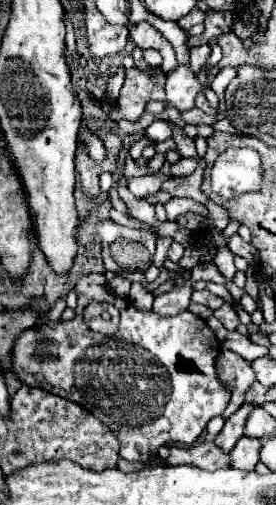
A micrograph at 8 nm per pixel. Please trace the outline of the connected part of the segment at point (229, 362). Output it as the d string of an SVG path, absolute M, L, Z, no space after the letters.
M220 350L218 360L216 360L216 368L218 368L218 378L232 392L232 400L222 414L224 418L230 418L244 404L244 392L246 392L246 388L252 386L256 376L254 376L250 362L246 362L242 356L238 356L232 350Z

